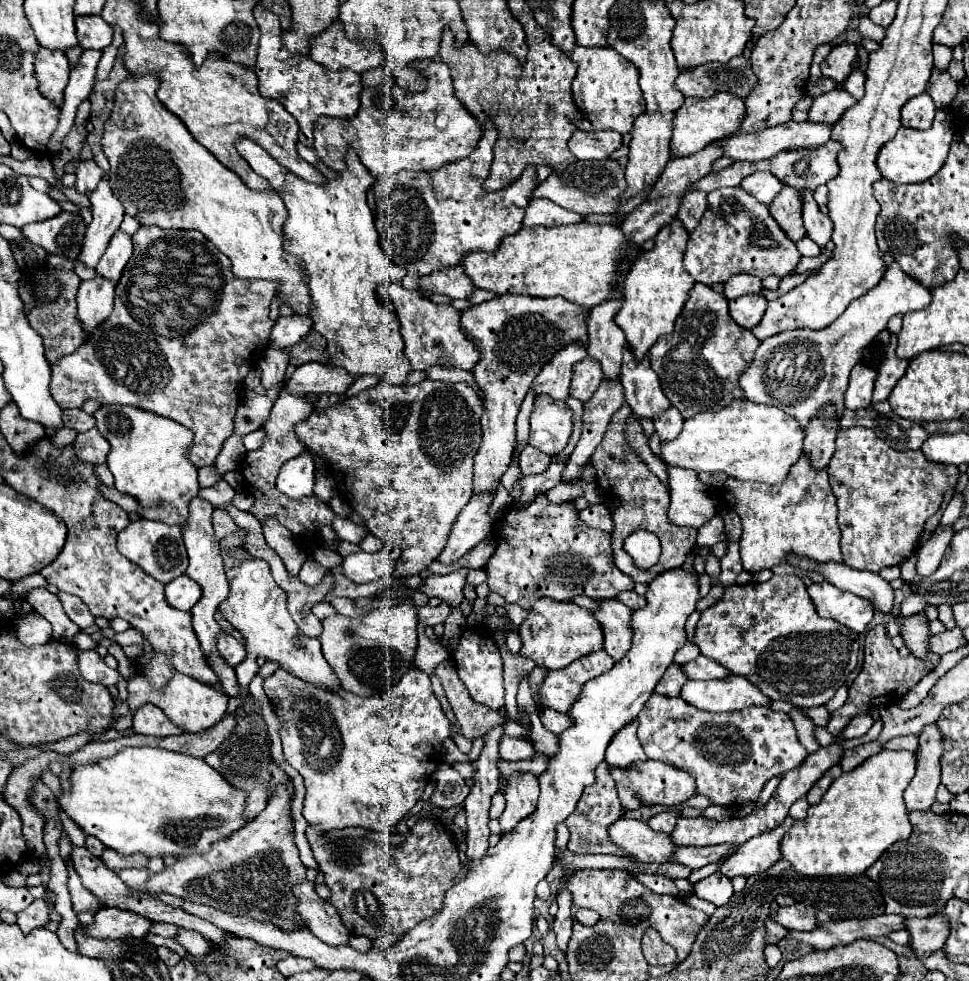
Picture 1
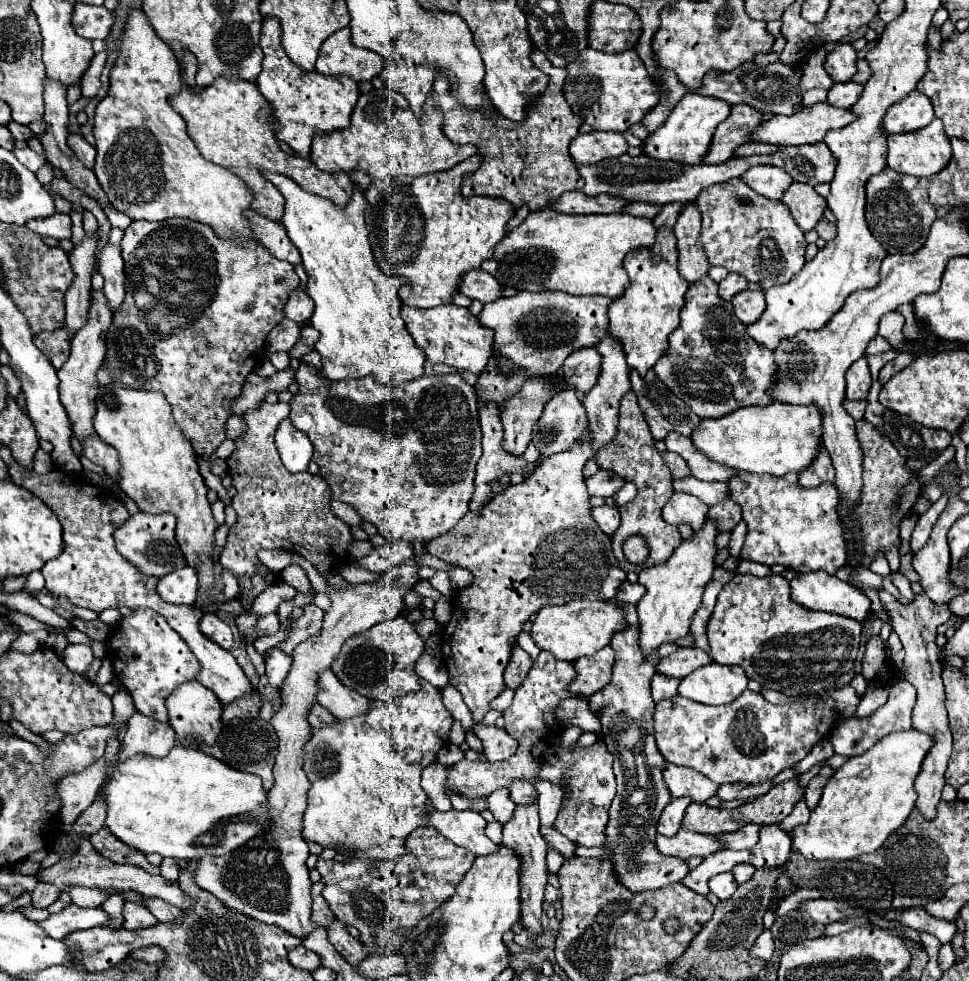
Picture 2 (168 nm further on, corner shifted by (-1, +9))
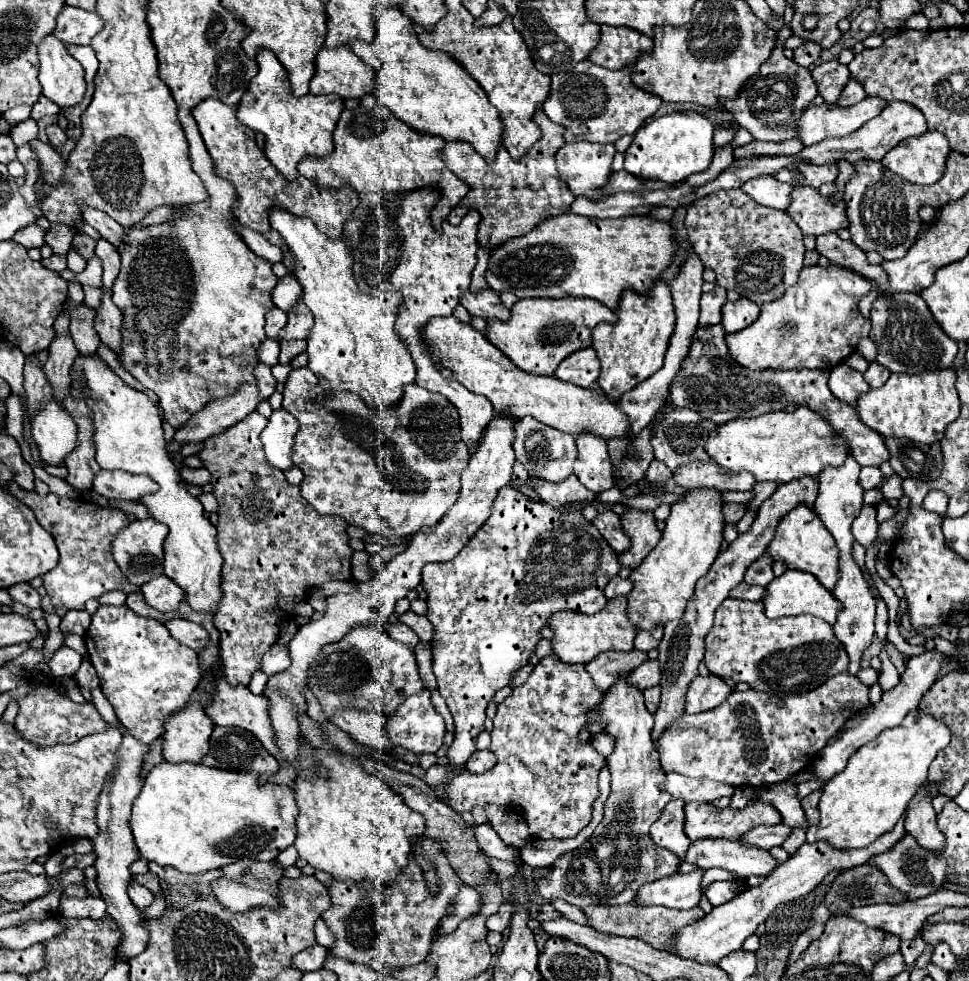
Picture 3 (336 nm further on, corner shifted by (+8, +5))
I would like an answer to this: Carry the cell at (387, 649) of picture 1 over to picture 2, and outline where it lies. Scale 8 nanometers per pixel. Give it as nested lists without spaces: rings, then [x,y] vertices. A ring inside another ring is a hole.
[[[396,615],[390,621],[378,623],[364,633],[358,633],[344,641],[340,655],[332,661],[332,671],[338,675],[342,683],[350,689],[358,691],[368,699],[390,701],[398,695],[418,691],[418,675],[414,665],[418,657],[424,653],[424,641],[404,615]]]

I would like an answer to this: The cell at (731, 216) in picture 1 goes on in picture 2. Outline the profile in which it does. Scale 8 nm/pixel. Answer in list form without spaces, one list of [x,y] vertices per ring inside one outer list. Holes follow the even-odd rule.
[[[730,179],[702,191],[696,203],[702,213],[700,243],[712,267],[720,265],[740,273],[748,281],[760,283],[762,289],[786,283],[802,269],[806,239],[780,201],[750,191],[742,179]]]

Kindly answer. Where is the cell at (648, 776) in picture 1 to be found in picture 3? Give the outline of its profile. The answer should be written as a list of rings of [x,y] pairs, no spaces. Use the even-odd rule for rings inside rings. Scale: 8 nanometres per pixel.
[[[667,773],[667,781],[665,781],[665,789],[671,793],[673,799],[681,799],[685,803],[689,801],[715,801],[721,799],[725,795],[733,795],[733,787],[725,785],[725,783],[717,783],[717,781],[709,781],[709,779],[689,779],[677,773]]]

